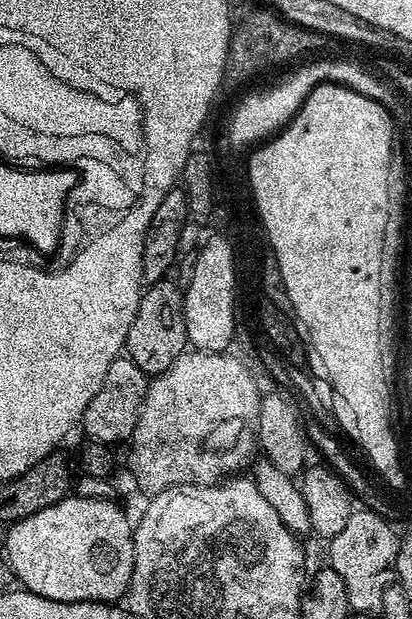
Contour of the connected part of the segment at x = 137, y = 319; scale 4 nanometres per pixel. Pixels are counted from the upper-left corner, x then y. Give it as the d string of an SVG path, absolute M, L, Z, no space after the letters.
M173 280L151 282L143 289L142 299L136 308L132 328L124 347L125 353L147 376L162 374L187 349L186 308L183 291Z

